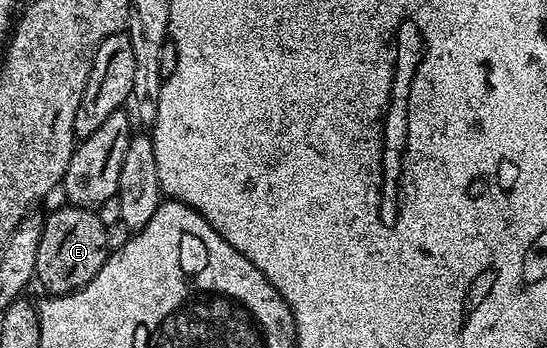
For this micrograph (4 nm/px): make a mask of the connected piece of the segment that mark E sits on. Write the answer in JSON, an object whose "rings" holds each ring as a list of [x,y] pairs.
{"rings":[[[63,204],[60,210],[43,218],[41,240],[37,244],[35,278],[47,289],[48,295],[71,294],[89,284],[89,280],[101,272],[108,253],[107,227],[103,226],[98,213]]]}

